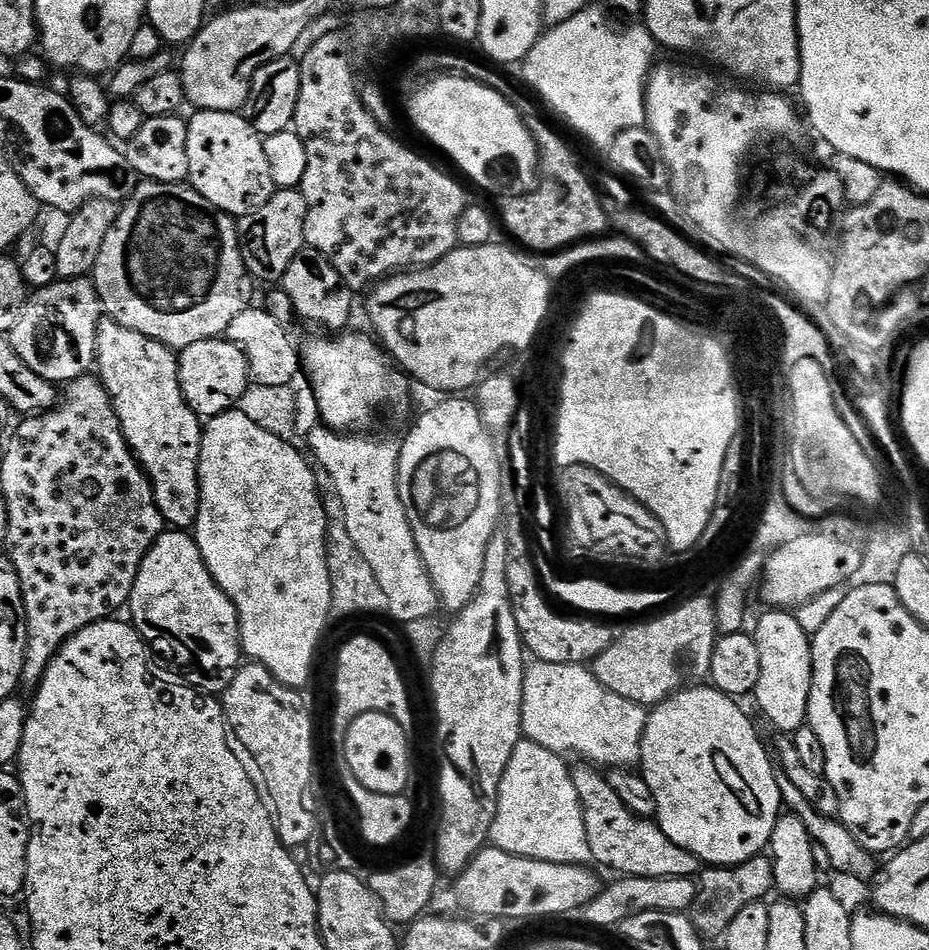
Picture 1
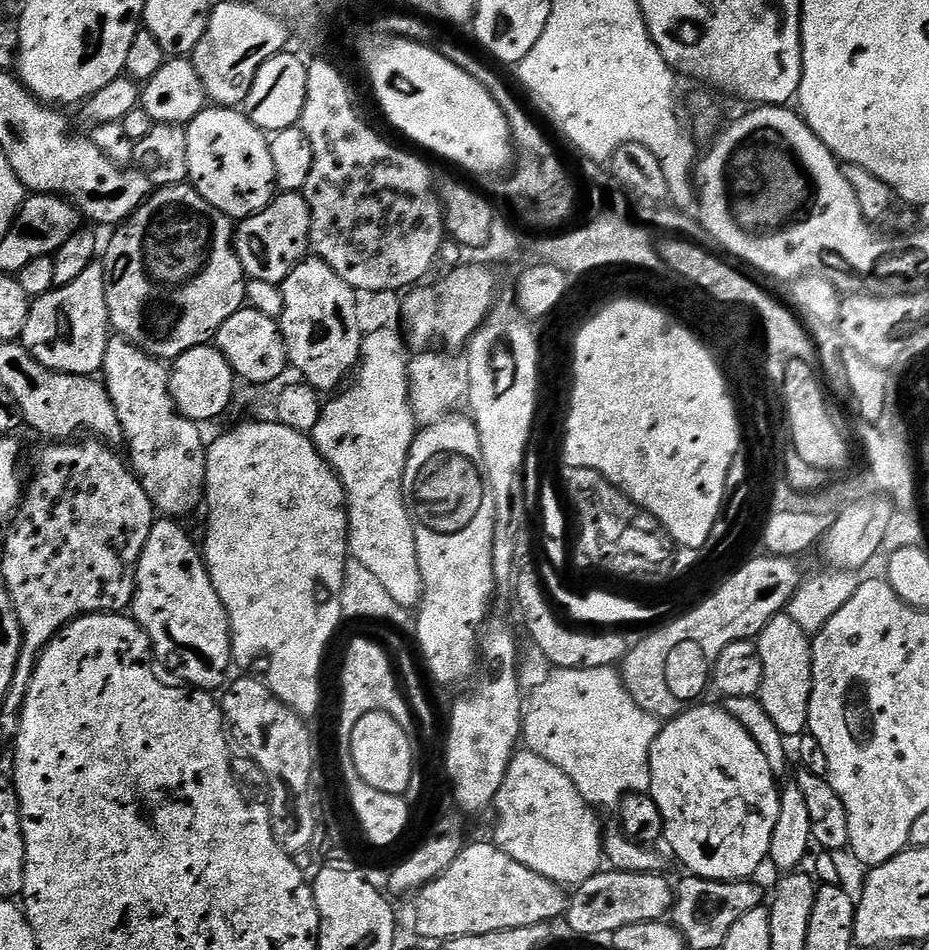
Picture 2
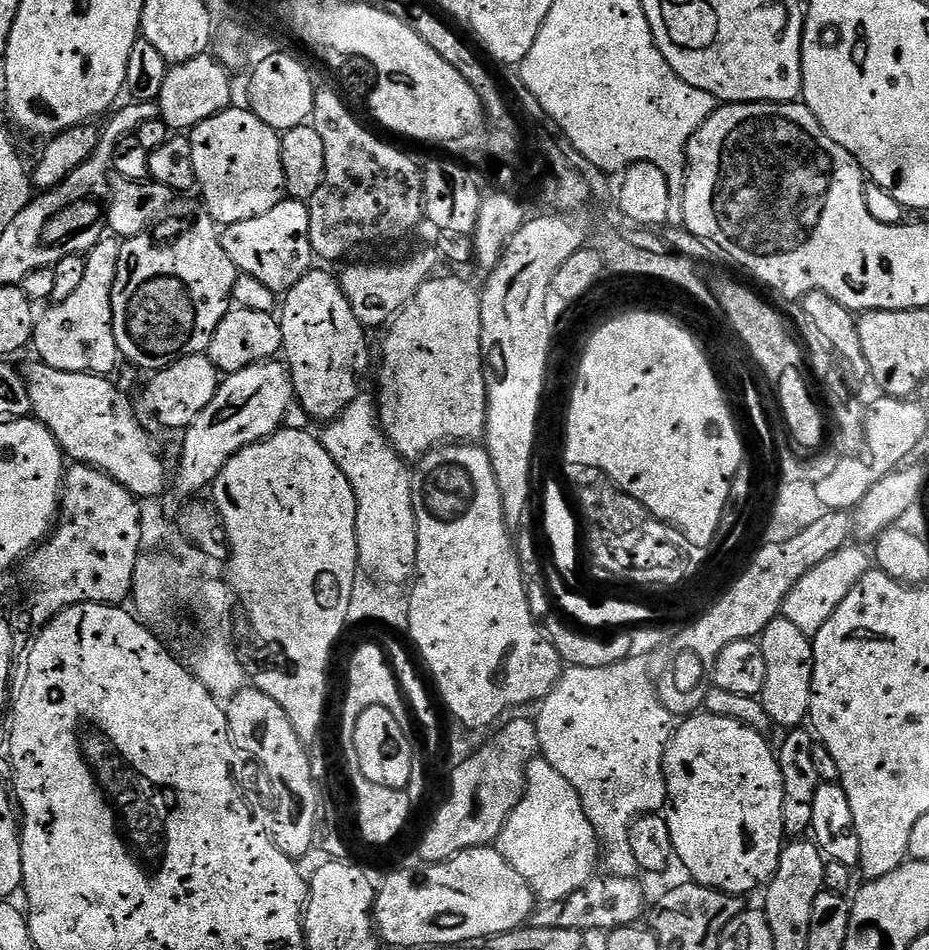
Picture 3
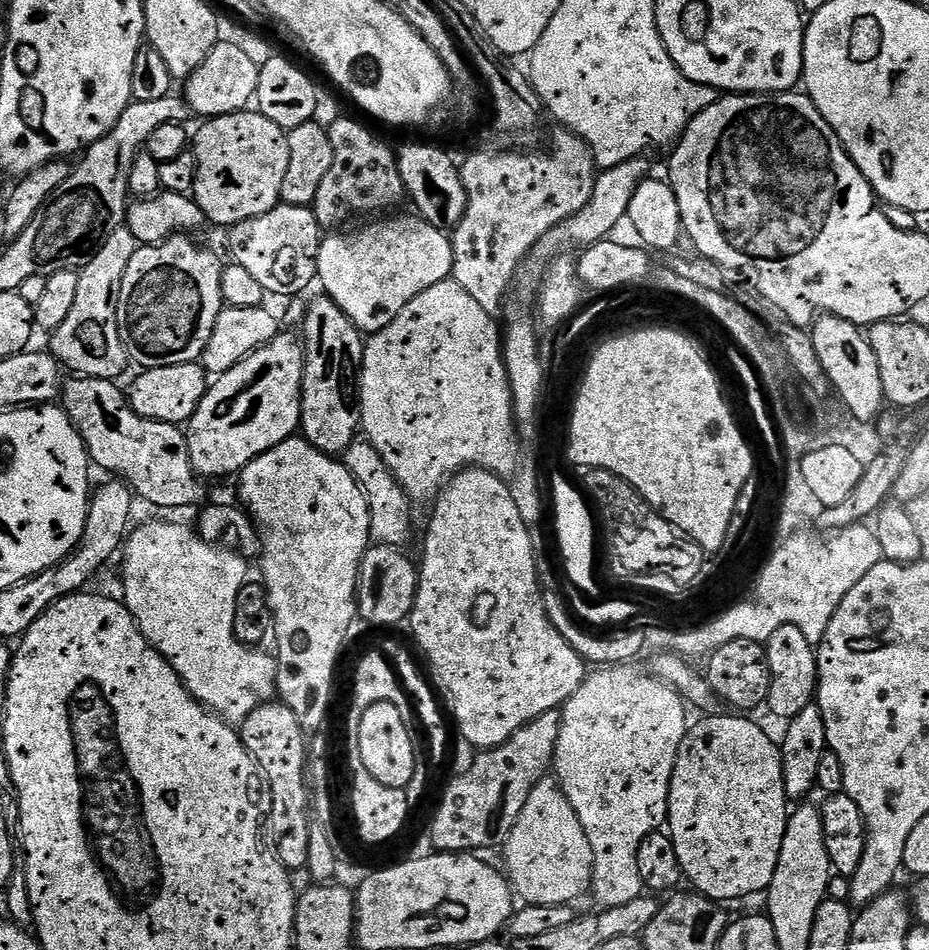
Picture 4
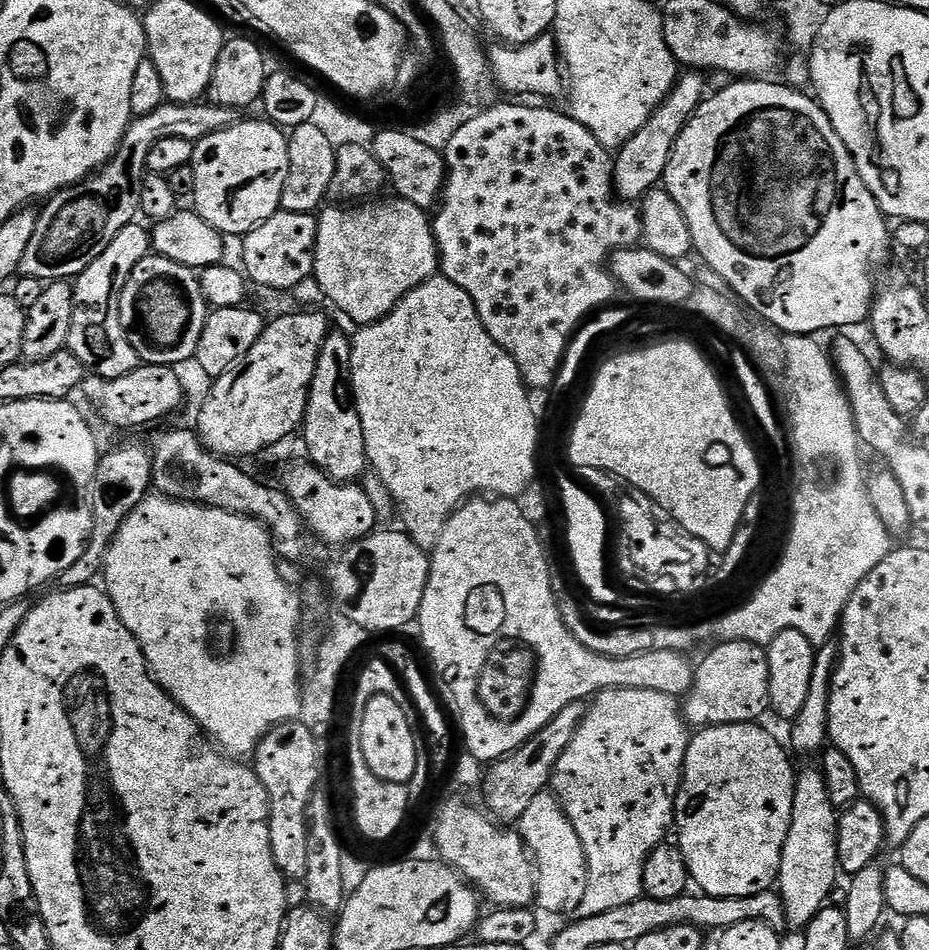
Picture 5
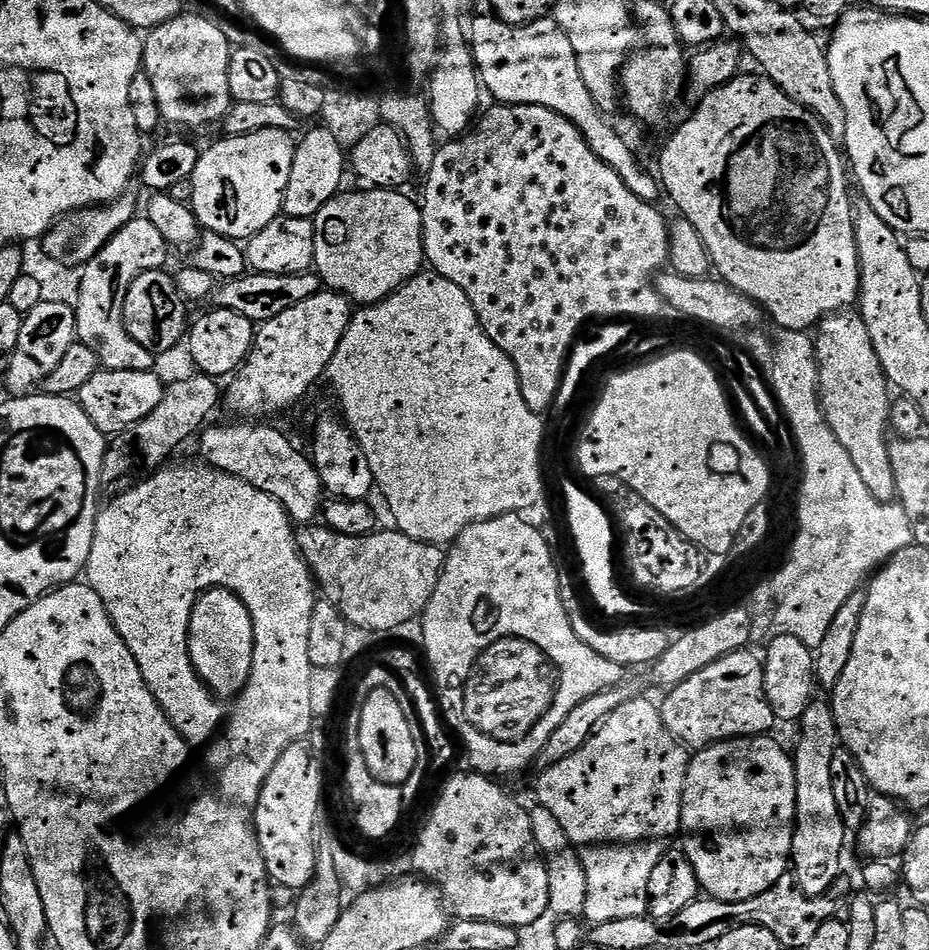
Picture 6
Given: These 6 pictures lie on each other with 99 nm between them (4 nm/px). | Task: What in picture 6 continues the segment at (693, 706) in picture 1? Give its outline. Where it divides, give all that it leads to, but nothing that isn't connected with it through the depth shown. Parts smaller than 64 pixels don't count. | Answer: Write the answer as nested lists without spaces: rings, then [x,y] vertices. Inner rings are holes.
[[[771,735],[763,736],[735,736],[732,740],[719,740],[716,744],[711,744],[709,748],[699,749],[689,759],[688,773],[686,774],[686,786],[682,794],[682,818],[680,823],[683,831],[697,832],[700,836],[705,836],[708,840],[688,840],[682,844],[682,851],[688,855],[690,862],[694,866],[694,874],[698,874],[698,882],[701,889],[713,900],[725,900],[726,902],[742,902],[746,898],[754,898],[774,882],[778,882],[789,871],[790,857],[792,854],[792,830],[796,826],[796,766],[793,757],[776,740],[771,740]]]

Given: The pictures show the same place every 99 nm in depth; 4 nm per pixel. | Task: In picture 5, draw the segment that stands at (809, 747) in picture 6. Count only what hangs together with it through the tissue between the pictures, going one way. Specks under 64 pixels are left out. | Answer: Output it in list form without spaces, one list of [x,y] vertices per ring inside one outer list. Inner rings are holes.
[[[801,771],[796,777],[794,810],[788,837],[782,850],[778,891],[784,899],[784,913],[789,925],[803,930],[829,903],[828,895],[836,884],[836,822],[838,810],[830,802],[823,771]]]

